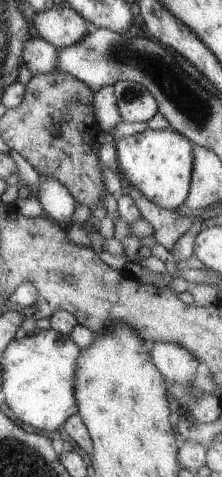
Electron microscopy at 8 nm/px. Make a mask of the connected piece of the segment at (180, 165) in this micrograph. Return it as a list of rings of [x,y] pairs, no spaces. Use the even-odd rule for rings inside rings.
[[[150,128],[144,132],[135,135],[123,137],[114,141],[116,160],[118,162],[119,175],[125,185],[133,186],[146,196],[152,204],[166,208],[168,212],[178,212],[180,204],[186,200],[189,193],[191,176],[193,171],[193,143],[191,143],[183,134],[175,130],[155,131]]]

